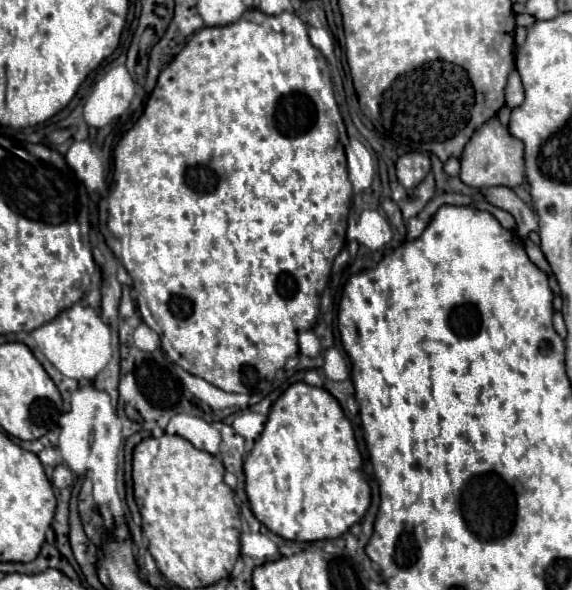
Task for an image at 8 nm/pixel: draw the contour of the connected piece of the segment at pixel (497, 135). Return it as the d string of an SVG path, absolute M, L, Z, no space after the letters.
M497 117L485 121L465 145L461 155L461 181L469 187L517 187L525 177L525 159L523 159L523 143L515 139L507 127L499 123Z

